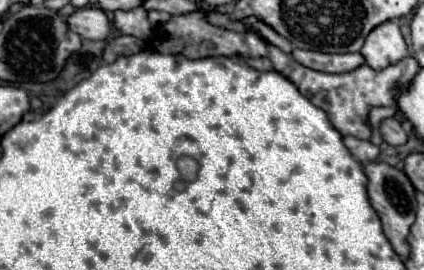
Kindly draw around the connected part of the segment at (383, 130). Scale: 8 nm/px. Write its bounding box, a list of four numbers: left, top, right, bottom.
[380,118,408,146]

